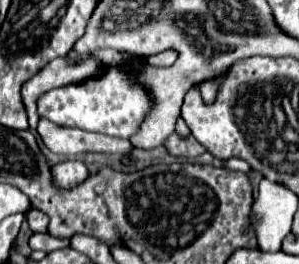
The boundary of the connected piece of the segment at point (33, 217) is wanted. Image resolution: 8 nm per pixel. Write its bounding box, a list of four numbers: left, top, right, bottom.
[27,209,49,233]

